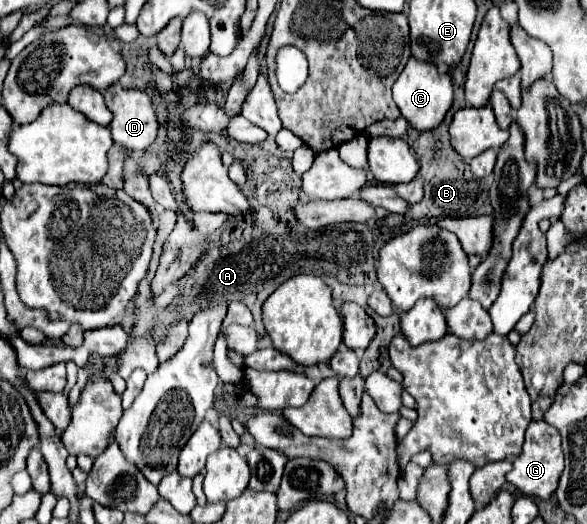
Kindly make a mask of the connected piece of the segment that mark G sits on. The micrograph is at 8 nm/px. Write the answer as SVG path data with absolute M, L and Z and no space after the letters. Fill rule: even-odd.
M531 422L525 432L523 452L519 456L507 458L513 464L513 470L507 474L507 482L511 482L521 494L531 498L547 500L557 490L559 474L563 472L563 448L559 432L547 422Z

